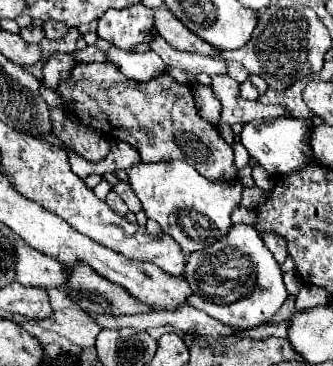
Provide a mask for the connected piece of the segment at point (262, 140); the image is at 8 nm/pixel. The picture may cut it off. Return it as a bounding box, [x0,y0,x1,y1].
[240,116,314,174]

